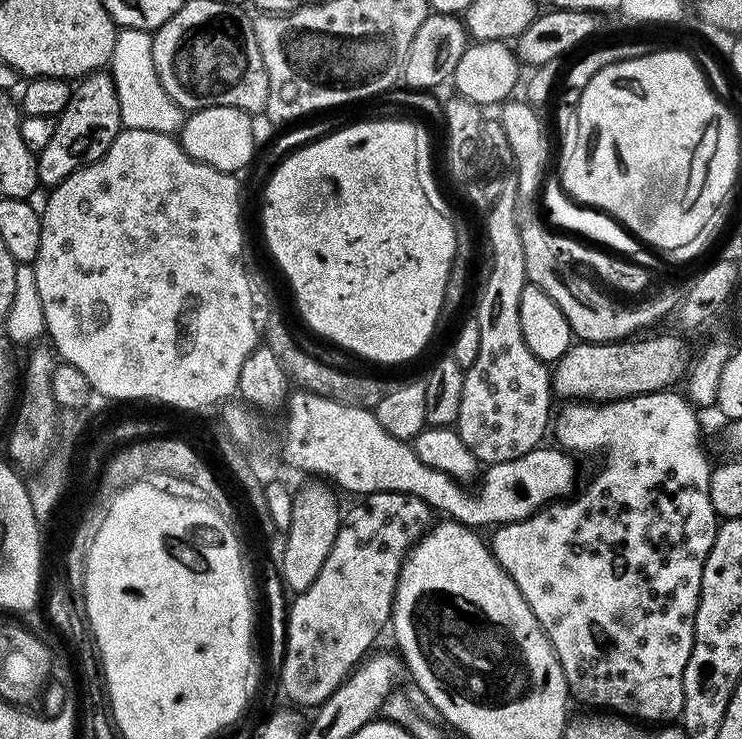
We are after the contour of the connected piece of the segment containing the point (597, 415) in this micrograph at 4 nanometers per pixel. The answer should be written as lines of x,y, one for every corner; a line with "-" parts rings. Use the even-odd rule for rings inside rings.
665,390
650,392
647,396
625,396
623,400
565,403
564,409
560,413
557,411
554,416
555,443
565,452
577,457
600,456
600,469
597,470
596,477
584,489
579,489
580,496
573,495
571,498
561,498
545,504
534,515
519,520
517,524
499,525
493,531
496,533
493,534
492,540
490,536
493,556
506,570
506,574
510,574
522,598
526,598
530,610
534,610
534,618
538,618
552,649
556,651
569,693
575,699
577,696
584,704
593,704
596,707
593,709
607,710
609,713
635,718
640,722
672,722
675,721
672,720
675,716
677,719
684,711
682,678
686,662
690,662
690,650
694,646
694,622
700,601
702,570
710,554
710,546
714,546
718,527
714,502
710,502
710,474
713,465
708,464
704,444
700,441
700,420
696,417
698,412
687,395
680,393
679,396
678,393
676,390

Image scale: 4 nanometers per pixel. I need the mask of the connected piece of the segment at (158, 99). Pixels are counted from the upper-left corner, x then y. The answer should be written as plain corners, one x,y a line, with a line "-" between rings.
120,28
116,33
114,54
110,61
110,75
118,90
120,122
124,128
176,134
179,133
186,116
172,101
170,94
166,94
162,82
158,82
158,74
154,70
152,38
152,32
143,32
137,28

